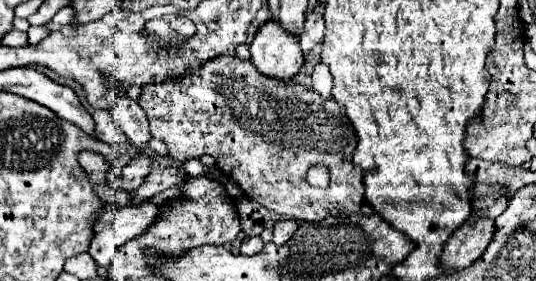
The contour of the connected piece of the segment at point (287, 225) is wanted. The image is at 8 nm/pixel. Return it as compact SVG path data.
M278 220L274 224L274 238L272 238L272 242L276 246L282 246L296 232L296 228L298 228L298 222L296 220Z

